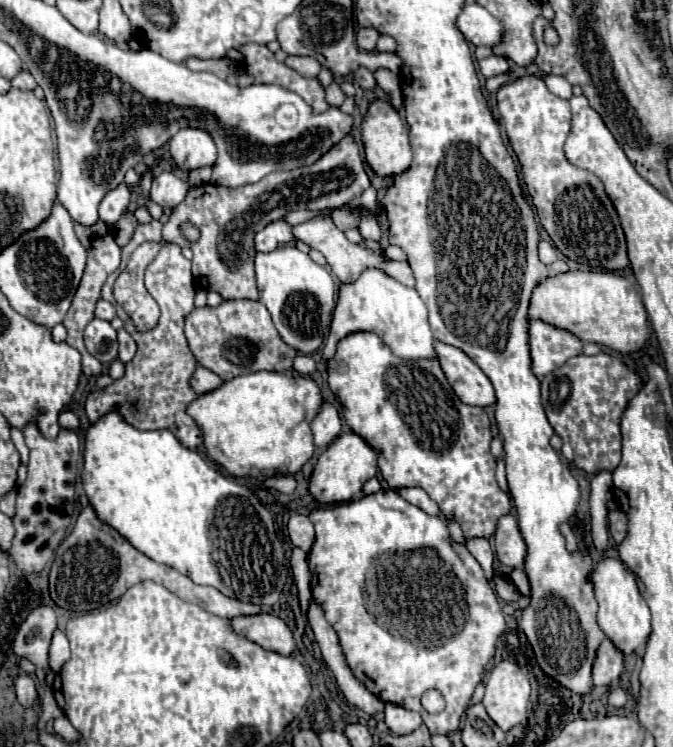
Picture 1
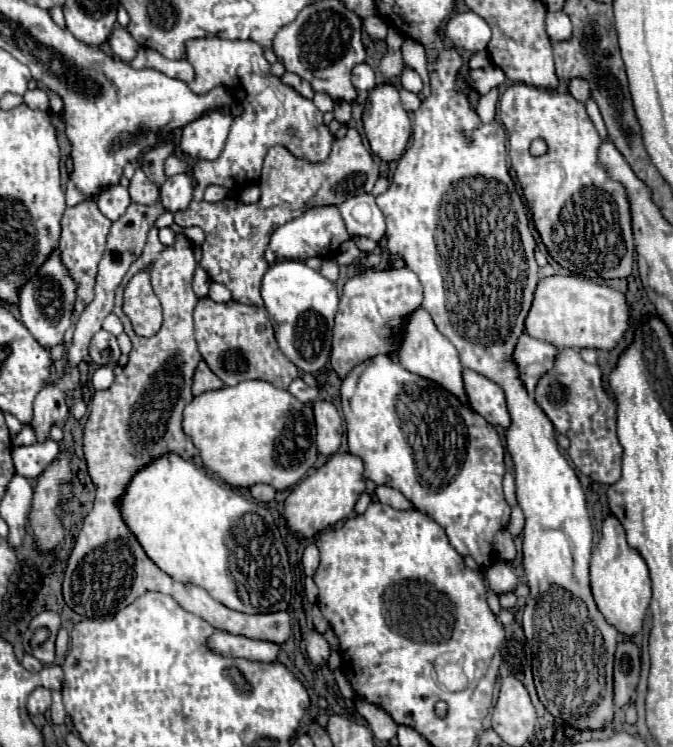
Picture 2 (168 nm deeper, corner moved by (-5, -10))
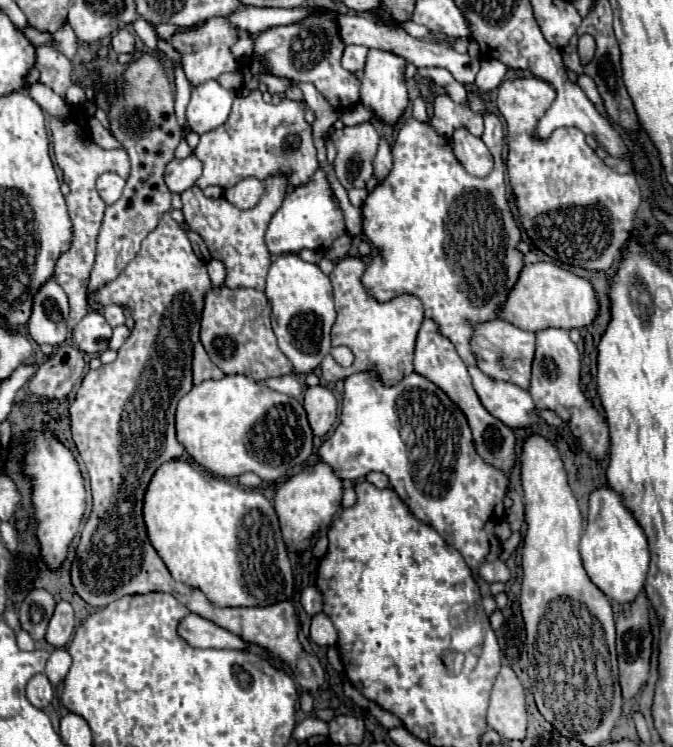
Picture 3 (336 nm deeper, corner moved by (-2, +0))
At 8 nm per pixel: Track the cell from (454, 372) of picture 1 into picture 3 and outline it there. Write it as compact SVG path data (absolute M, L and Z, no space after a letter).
M476 366L468 368L474 390L482 402L482 406L508 428L530 428L532 416L536 414L536 406L526 390L510 384L498 382L482 374Z

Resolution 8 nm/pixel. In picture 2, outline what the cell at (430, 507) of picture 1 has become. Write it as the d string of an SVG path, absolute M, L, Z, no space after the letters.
M379 486L377 488L377 498L379 498L379 502L389 504L389 506L393 506L397 510L409 510L411 508L411 502L399 490L389 488L389 486Z

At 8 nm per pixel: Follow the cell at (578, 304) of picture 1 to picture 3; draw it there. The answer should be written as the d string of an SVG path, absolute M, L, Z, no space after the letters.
M536 262L526 264L520 272L520 280L516 280L512 292L508 294L508 304L500 308L500 318L528 332L538 332L544 328L582 328L588 326L598 312L598 302L594 298L594 288L584 278L552 264L552 262Z

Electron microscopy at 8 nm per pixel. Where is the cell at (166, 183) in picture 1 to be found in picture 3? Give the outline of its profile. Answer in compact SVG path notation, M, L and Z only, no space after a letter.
M190 154L184 160L174 158L168 166L166 166L166 184L172 192L182 194L184 190L192 188L196 184L196 180L202 176L202 162L196 158L196 154Z

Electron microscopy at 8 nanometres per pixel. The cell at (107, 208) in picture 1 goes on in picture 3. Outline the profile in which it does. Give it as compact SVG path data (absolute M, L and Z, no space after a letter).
M106 172L106 174L102 174L100 178L98 178L98 182L96 182L96 186L98 186L98 194L102 196L102 200L106 202L106 204L114 204L118 198L120 198L120 194L122 194L122 190L124 190L124 178L120 178L118 174L114 174L114 172Z

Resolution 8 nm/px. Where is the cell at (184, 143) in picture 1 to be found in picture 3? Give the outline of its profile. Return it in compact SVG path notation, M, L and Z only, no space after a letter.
M208 80L202 82L200 86L194 86L186 110L188 126L198 134L218 128L228 120L234 98L236 92L222 88L216 80Z

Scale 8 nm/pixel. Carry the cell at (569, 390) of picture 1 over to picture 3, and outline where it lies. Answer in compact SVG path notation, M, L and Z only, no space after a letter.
M546 328L536 332L536 354L532 362L532 386L530 396L536 408L554 410L564 422L570 424L570 430L580 440L582 448L596 460L602 460L608 454L608 424L592 406L590 400L584 398L580 390L580 352L576 344L570 340L568 332L562 328Z

